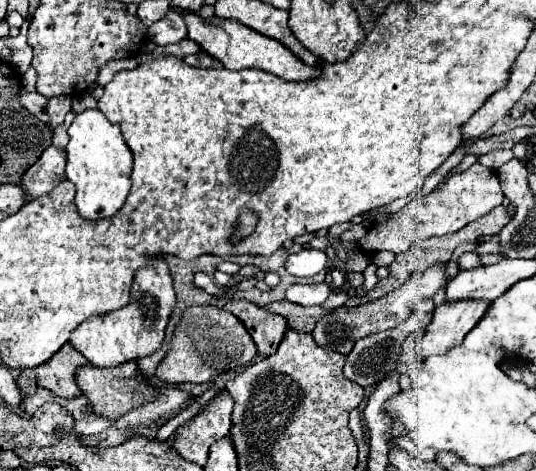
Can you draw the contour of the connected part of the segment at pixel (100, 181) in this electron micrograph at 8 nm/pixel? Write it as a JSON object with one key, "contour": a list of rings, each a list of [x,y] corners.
{"contour":[[[85,109],[75,115],[69,127],[67,145],[67,179],[75,183],[75,205],[85,219],[103,219],[115,215],[131,189],[133,153],[127,147],[121,129],[105,119],[99,109]]]}

